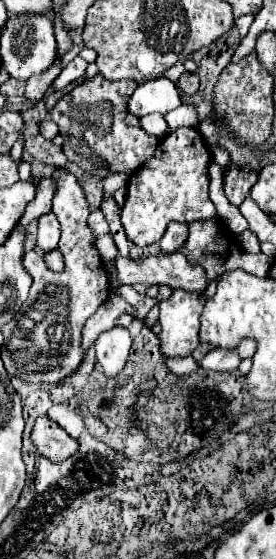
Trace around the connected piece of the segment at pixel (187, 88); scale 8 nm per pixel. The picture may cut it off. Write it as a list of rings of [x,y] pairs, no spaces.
[[[183,72],[181,78],[179,78],[179,88],[181,88],[181,92],[185,92],[185,94],[195,94],[195,92],[199,90],[199,84],[201,84],[199,74]]]

